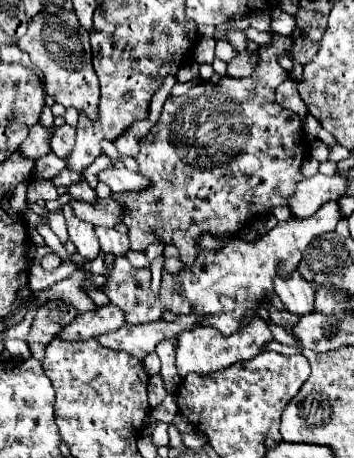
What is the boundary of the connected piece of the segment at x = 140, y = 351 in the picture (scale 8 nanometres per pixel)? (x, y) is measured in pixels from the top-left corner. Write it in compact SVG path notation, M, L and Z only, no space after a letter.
M180 315L174 323L140 323L140 325L122 325L118 331L110 331L94 337L100 345L110 349L120 349L126 353L144 359L150 351L156 349L156 343L162 339L170 339L180 331L186 331L198 323L192 315Z

